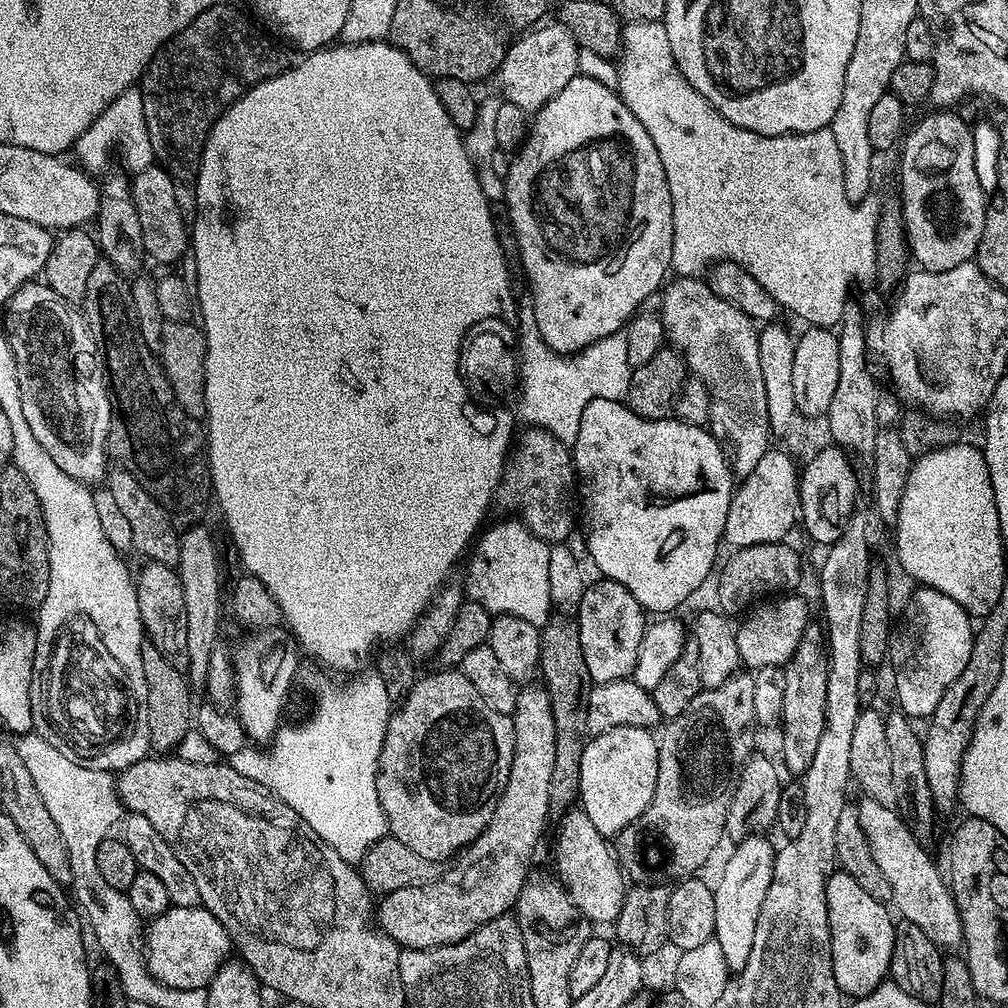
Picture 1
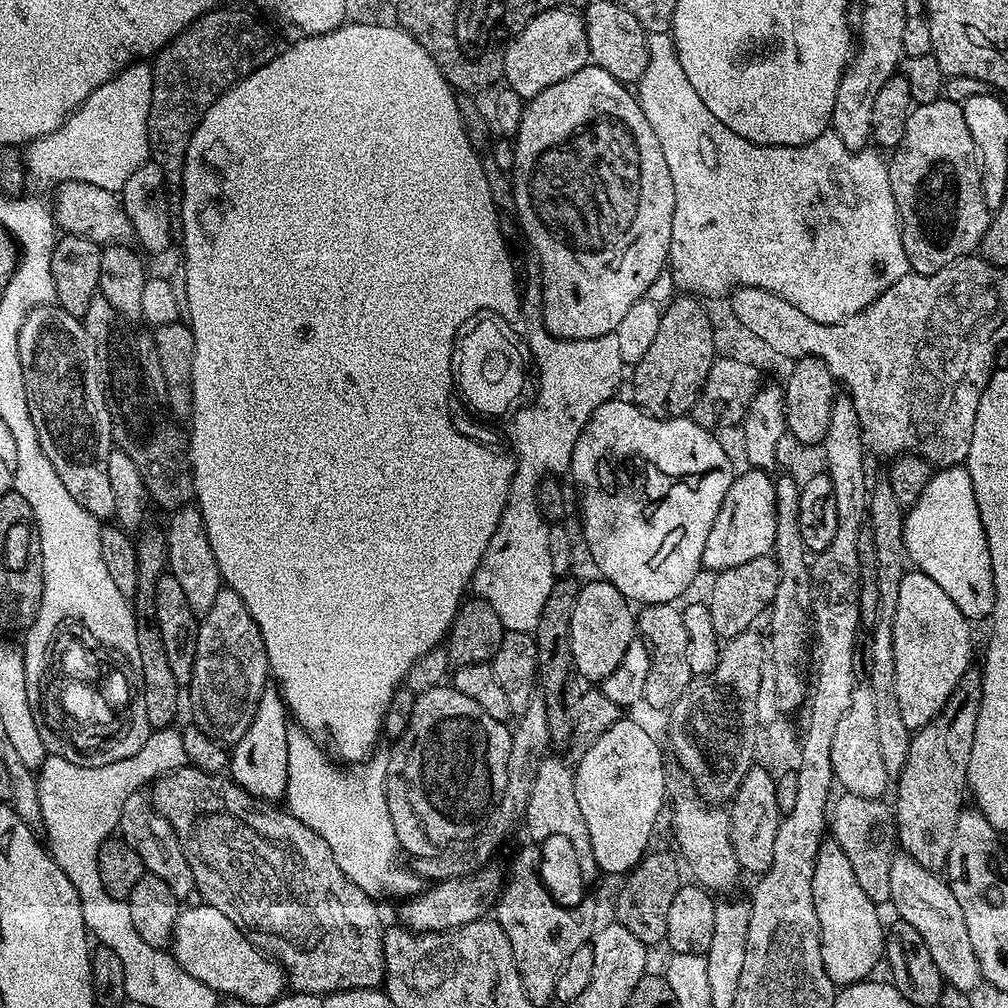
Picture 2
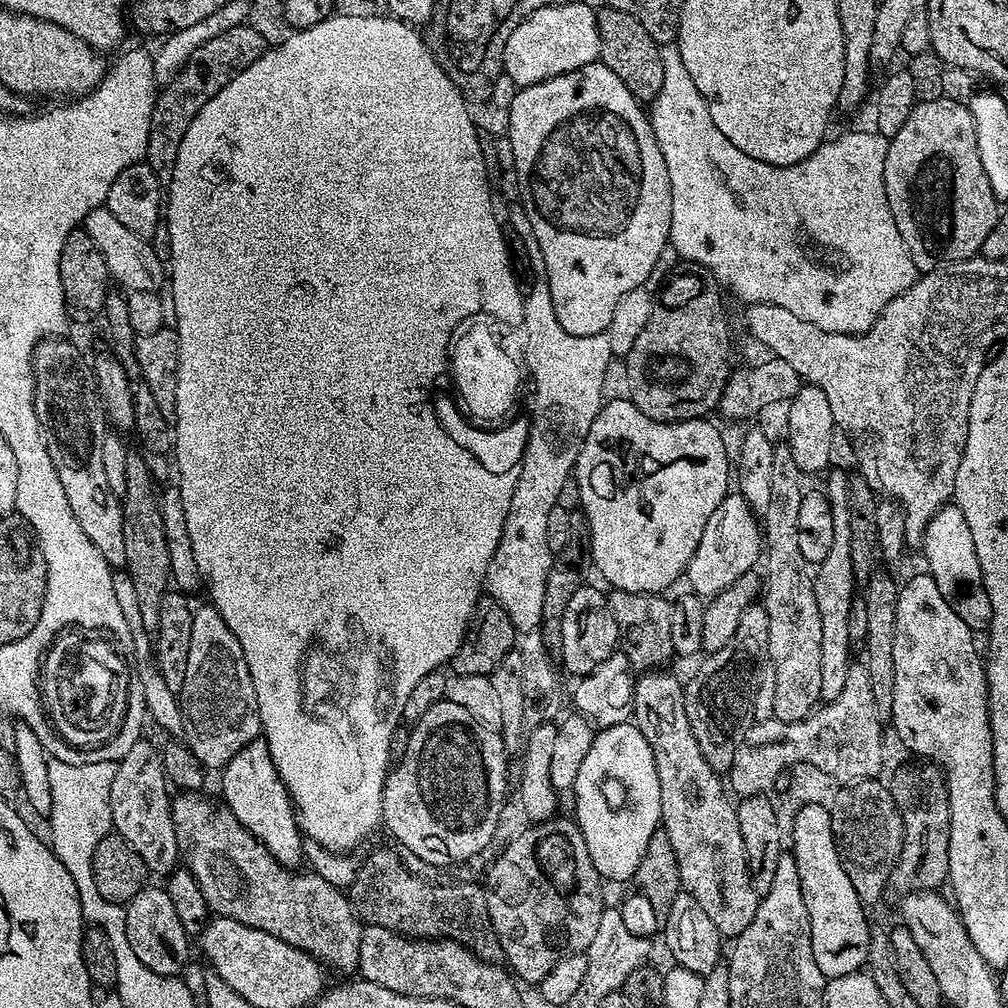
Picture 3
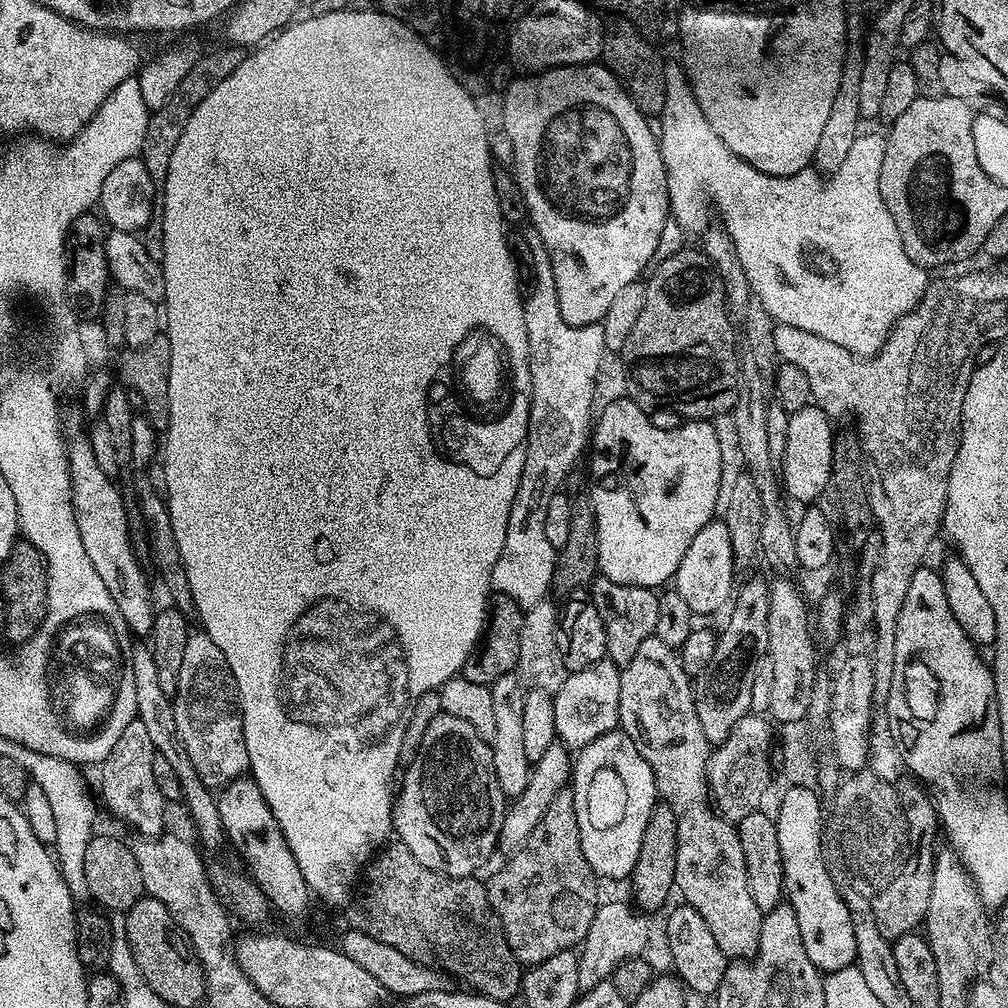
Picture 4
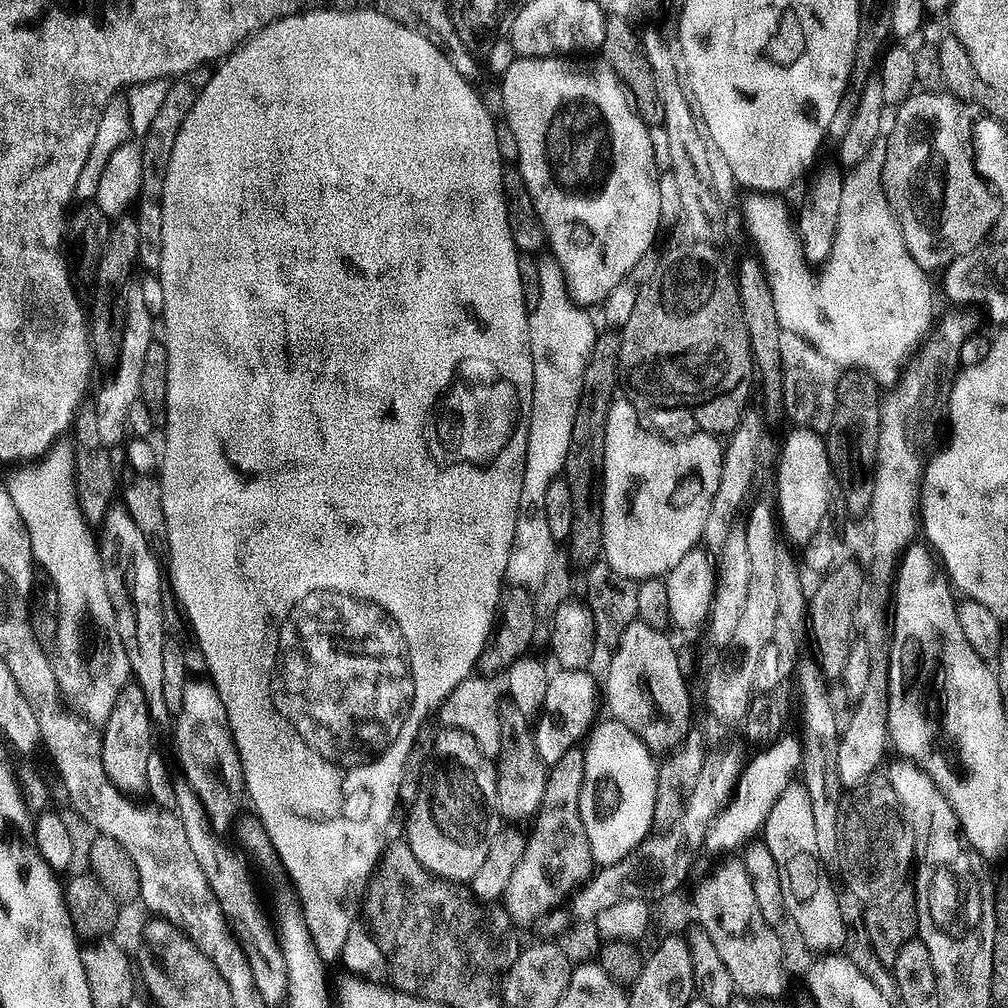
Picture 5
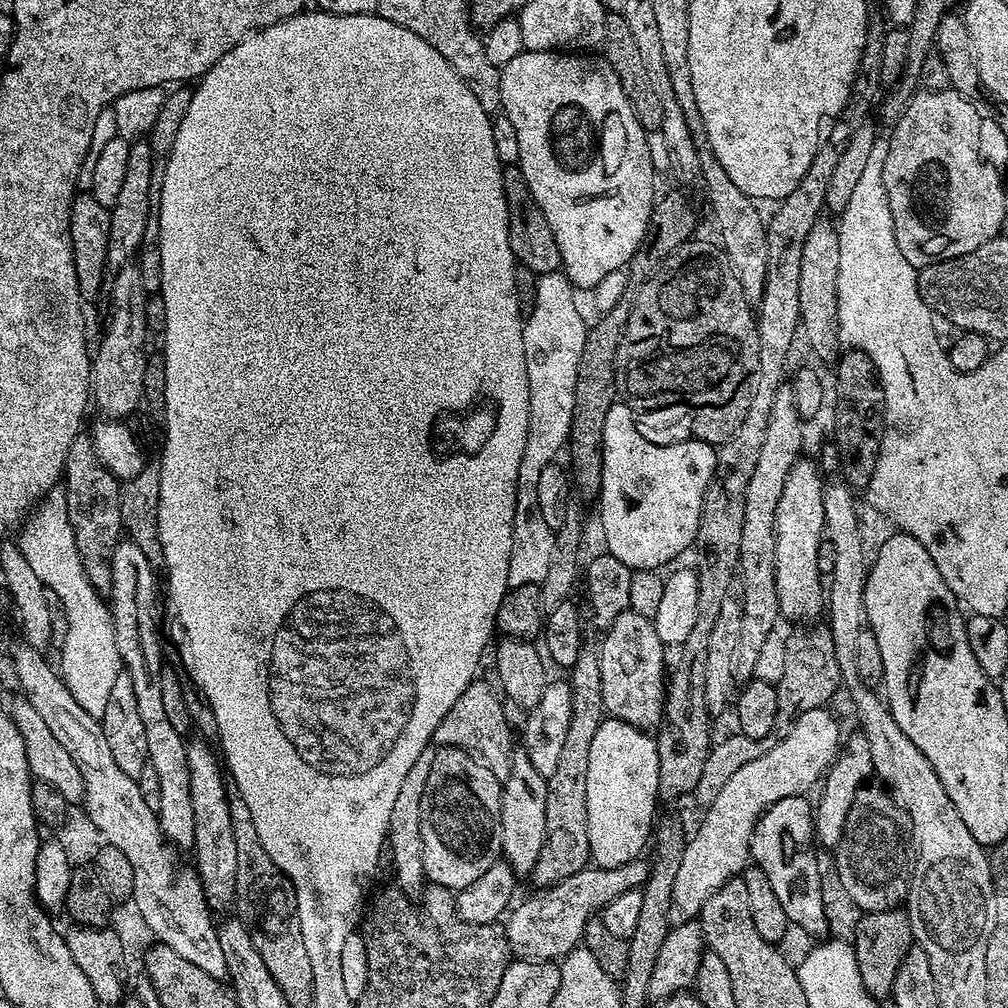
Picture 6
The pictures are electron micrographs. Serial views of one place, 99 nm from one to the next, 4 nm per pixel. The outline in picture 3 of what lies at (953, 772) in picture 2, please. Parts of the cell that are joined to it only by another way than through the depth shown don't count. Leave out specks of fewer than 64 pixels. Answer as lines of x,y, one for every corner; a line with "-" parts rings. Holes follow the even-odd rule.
939,767
933,768
900,768
890,779
892,797
898,806
898,814
902,814
904,841
900,851
900,863
892,872
891,887
897,888
900,894
921,890
936,890
948,878
950,870
950,802
948,801
948,784
944,781
944,773

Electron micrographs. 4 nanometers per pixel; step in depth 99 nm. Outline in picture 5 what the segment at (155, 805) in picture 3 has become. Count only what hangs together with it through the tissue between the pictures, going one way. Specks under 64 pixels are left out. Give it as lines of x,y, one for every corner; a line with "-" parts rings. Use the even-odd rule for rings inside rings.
130,682
120,691
118,702
114,706
110,718
102,726
102,739
100,741
100,745
102,746
102,766
106,766
106,774
110,778
110,782
119,792
134,794
132,792
143,793
145,791
146,762
149,760
150,754
154,751
152,726
154,726
154,720
148,715
148,703
142,694
142,690
135,682

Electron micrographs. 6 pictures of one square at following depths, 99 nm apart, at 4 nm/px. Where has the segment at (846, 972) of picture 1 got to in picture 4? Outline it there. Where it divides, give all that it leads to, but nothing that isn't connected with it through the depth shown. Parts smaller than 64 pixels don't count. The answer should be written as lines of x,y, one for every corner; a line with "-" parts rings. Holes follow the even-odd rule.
804,782
793,783
793,788
784,792
780,800
780,809
774,812
776,829
778,830
778,850
782,850
782,870
784,871
784,895
787,903
792,905
798,918
798,930
802,930
802,946
806,946
806,958
814,962
816,969
822,974
837,972
843,968
851,968
857,963
854,925
850,918
850,910
844,901
841,889
836,889
836,880
832,877
833,869
826,858
826,808
820,805
821,793
815,787
807,788

